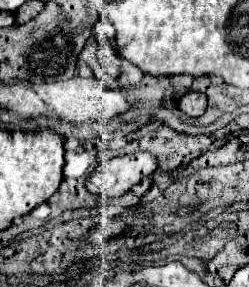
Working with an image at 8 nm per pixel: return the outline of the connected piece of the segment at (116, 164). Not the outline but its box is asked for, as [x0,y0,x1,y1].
[86,151,156,199]

